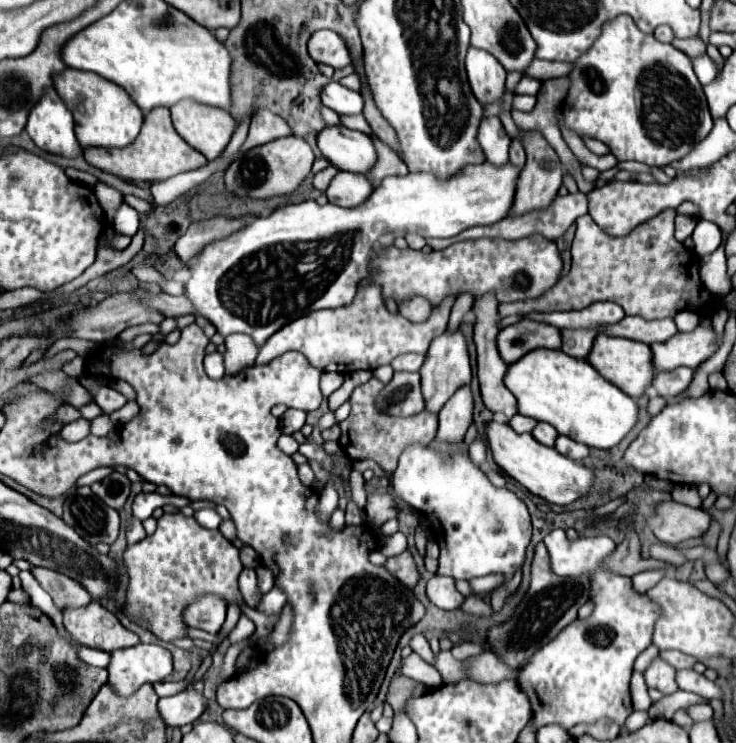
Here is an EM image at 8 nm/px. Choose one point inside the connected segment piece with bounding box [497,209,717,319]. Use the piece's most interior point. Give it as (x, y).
(649, 273)

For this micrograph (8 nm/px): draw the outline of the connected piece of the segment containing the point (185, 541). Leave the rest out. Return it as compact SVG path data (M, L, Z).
M165 513L157 519L157 531L143 541L131 545L123 553L123 561L129 575L129 589L127 589L127 613L145 617L151 625L151 633L163 641L177 641L187 637L187 623L183 621L183 611L191 601L201 595L217 595L225 603L237 603L241 607L241 595L237 589L237 577L243 569L239 559L239 549L227 541L219 529L205 529L193 517L185 517L183 513Z

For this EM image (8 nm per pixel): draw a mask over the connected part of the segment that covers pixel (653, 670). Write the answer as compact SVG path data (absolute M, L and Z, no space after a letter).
M659 657L651 663L651 667L645 671L645 683L649 689L657 689L665 695L669 693L675 693L677 691L677 685L675 685L675 669L661 661Z

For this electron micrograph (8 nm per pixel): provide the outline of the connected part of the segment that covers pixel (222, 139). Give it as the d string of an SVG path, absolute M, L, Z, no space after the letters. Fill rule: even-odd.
M179 101L169 107L173 127L177 133L197 151L201 151L207 161L213 161L227 147L235 121L233 117L219 107L201 105L197 101Z

